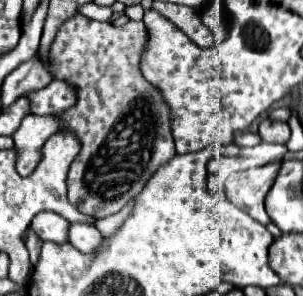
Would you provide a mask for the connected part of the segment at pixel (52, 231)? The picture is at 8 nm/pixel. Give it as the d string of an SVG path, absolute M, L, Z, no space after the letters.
M39 212L35 216L35 220L31 222L31 228L37 232L37 236L41 240L49 240L55 244L67 242L69 222L63 220L63 216L55 214L55 212Z

